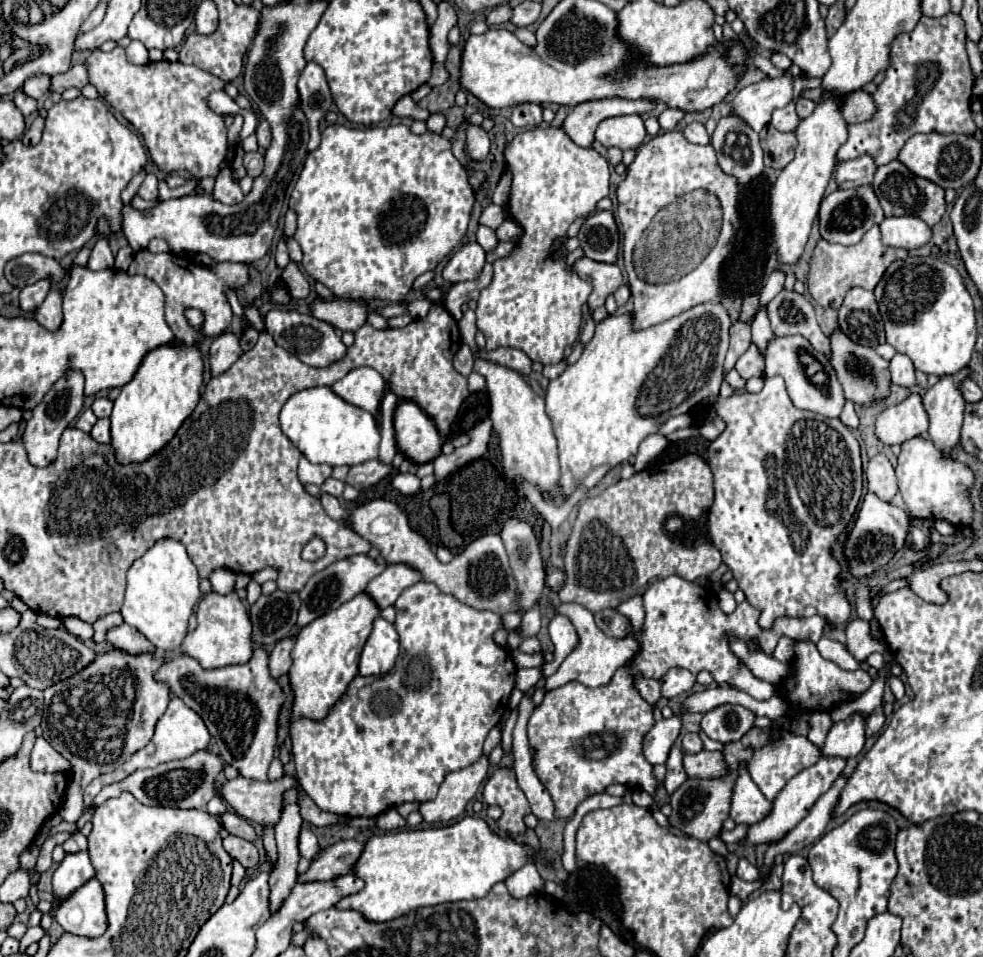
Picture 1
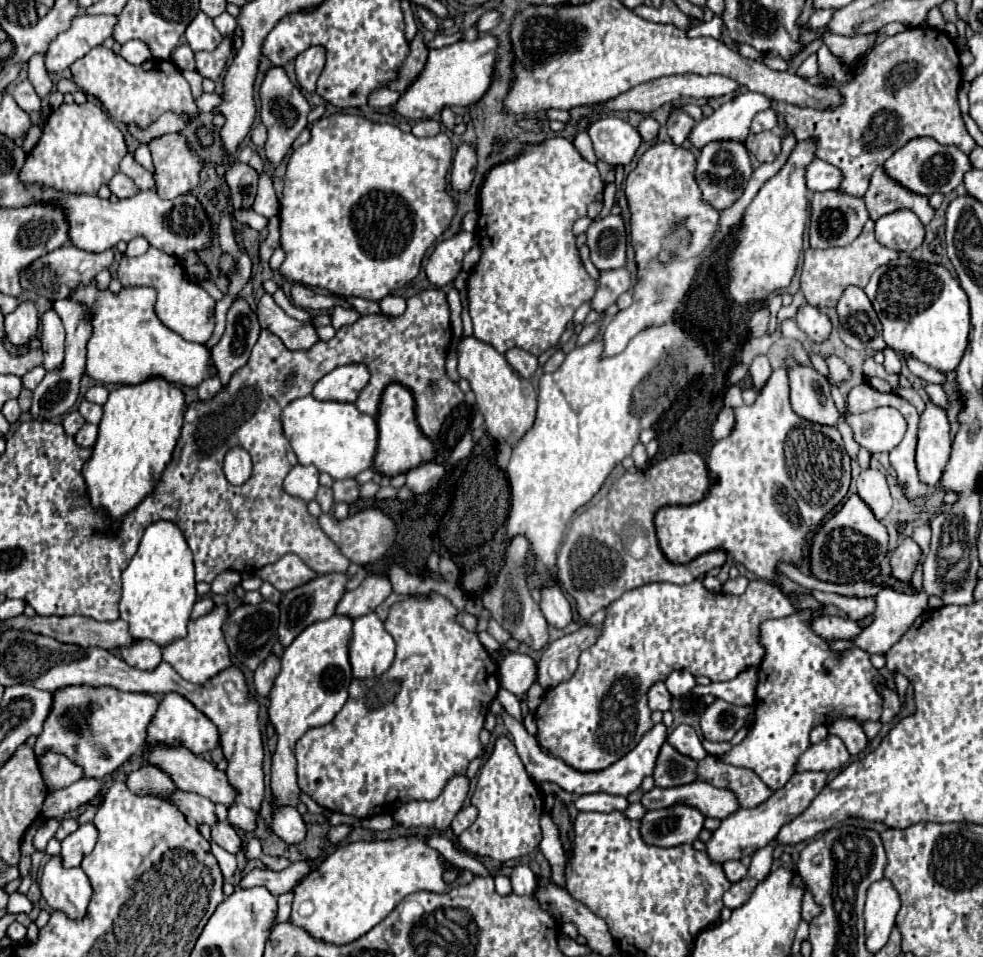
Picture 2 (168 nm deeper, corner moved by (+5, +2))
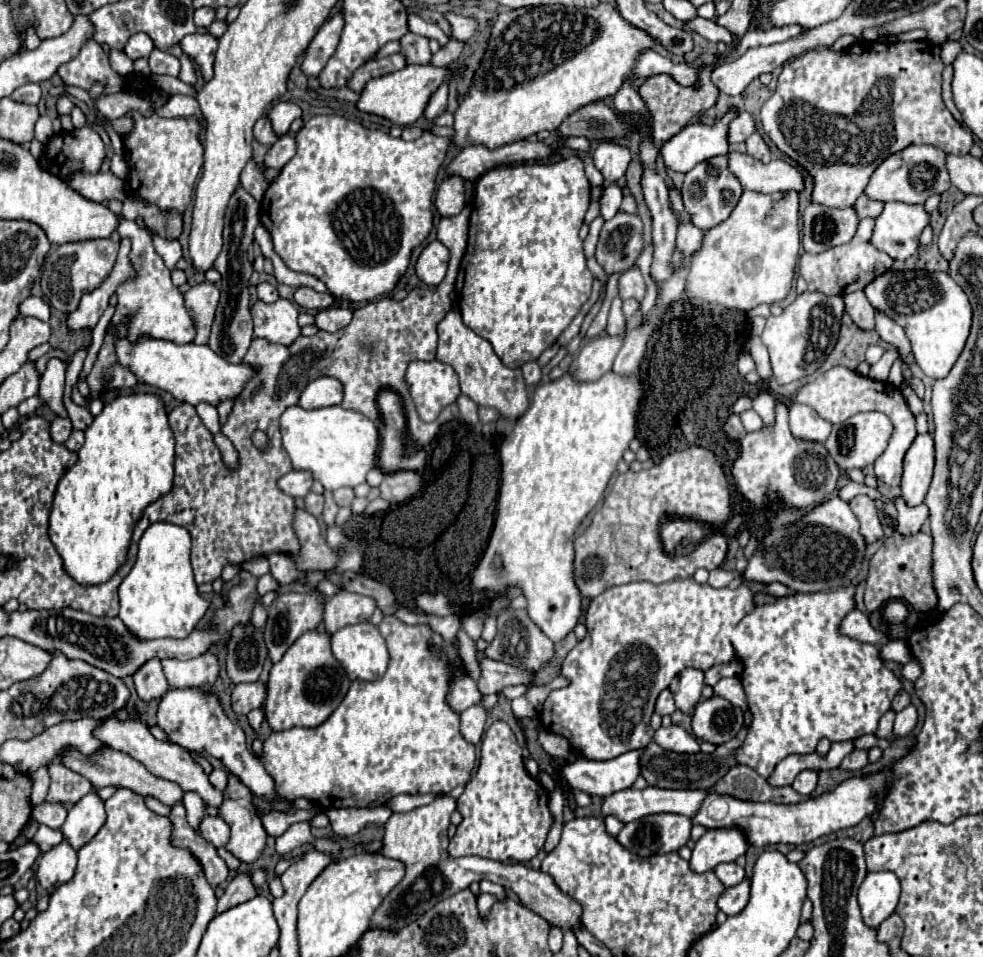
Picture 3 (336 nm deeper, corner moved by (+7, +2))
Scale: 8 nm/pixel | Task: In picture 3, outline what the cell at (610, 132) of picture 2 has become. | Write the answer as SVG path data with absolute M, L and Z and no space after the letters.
M600 142L598 148L592 154L596 168L602 172L606 184L612 184L616 180L620 180L632 160L630 150L624 144L616 144L616 142Z

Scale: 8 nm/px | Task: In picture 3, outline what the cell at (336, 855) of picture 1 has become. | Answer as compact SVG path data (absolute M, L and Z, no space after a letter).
M238 874L226 888L224 896L218 900L218 912L224 912L236 904L242 904L258 894L258 888L252 882L250 874Z

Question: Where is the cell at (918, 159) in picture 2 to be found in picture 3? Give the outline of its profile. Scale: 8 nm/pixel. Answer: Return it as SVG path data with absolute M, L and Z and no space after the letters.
M922 144L922 146L908 146L892 156L888 156L872 174L866 194L872 200L882 202L904 202L904 204L924 204L924 200L932 194L942 194L950 188L950 178L946 170L946 154L940 148Z

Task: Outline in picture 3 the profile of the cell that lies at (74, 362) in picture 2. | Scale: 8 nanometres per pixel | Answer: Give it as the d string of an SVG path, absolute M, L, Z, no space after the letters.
M122 238L120 242L120 252L116 258L116 264L112 268L112 272L106 276L106 280L94 288L92 292L86 292L78 304L78 308L74 312L68 312L66 316L66 324L70 332L78 332L78 330L92 330L100 316L104 314L110 296L116 292L118 284L128 280L132 276L132 266L128 262L128 252L130 252L130 238Z

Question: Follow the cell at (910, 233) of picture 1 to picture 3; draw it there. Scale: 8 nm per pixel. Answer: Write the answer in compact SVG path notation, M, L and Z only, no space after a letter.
M886 202L882 214L876 218L872 244L894 260L906 260L916 252L920 232L926 224L928 212L922 204Z

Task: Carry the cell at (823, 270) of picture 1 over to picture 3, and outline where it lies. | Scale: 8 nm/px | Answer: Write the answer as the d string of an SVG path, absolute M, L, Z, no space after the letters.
M864 218L858 224L856 236L842 246L830 248L820 254L802 254L800 258L800 276L808 282L808 292L820 292L824 296L844 296L848 292L864 290L880 272L886 272L892 266L892 258L886 252L880 252L878 248L872 246L870 236L872 236L874 220Z

